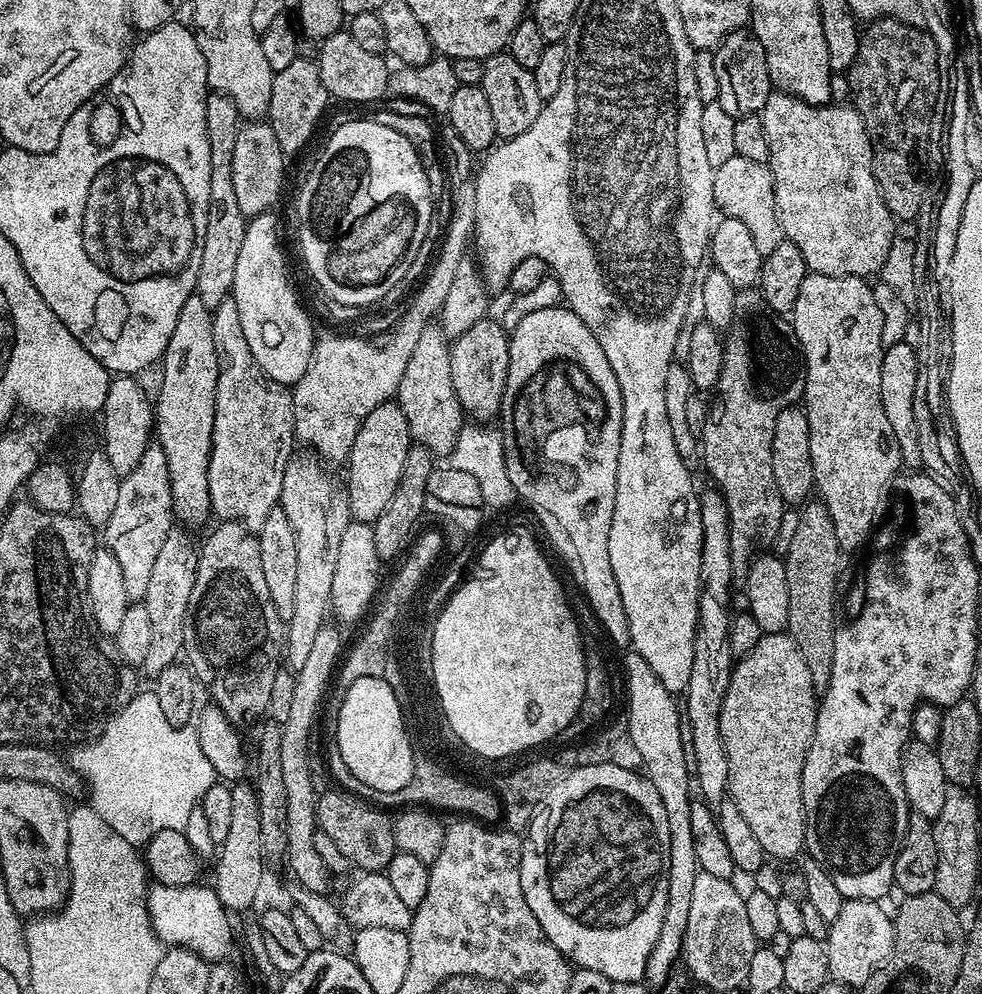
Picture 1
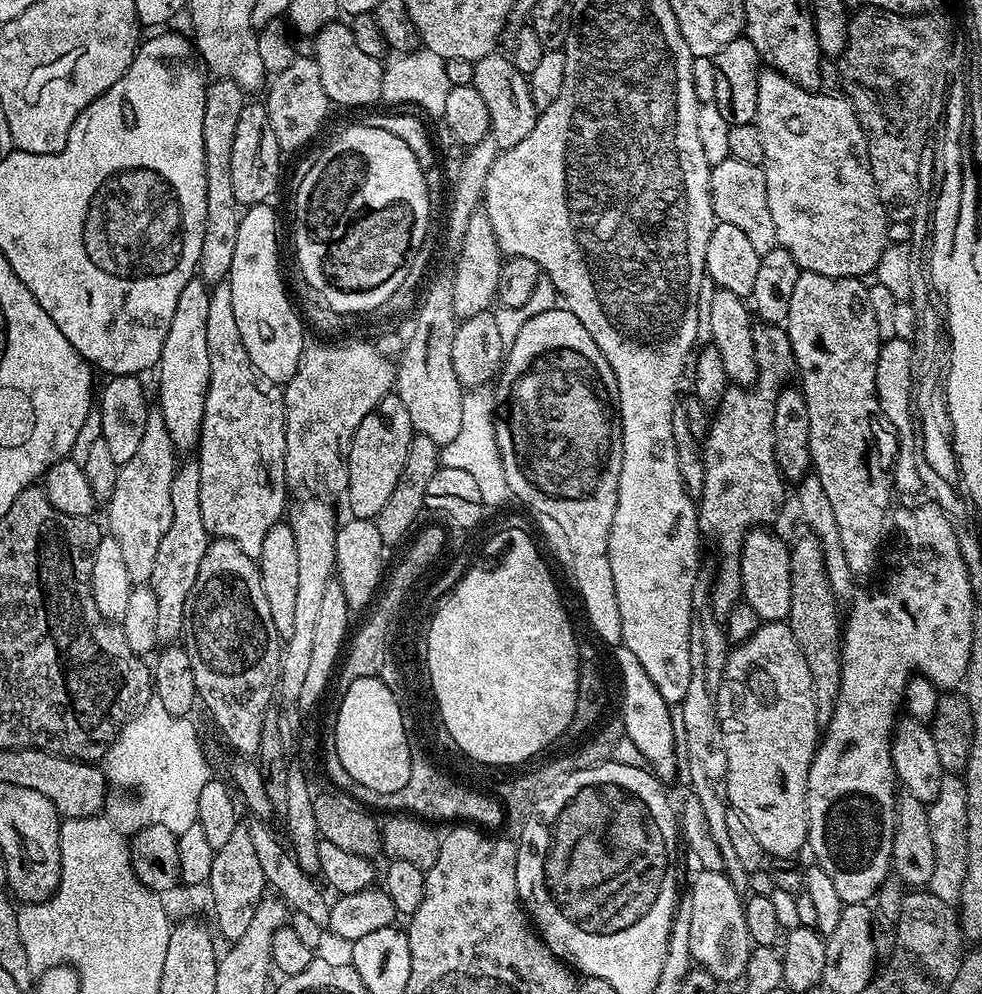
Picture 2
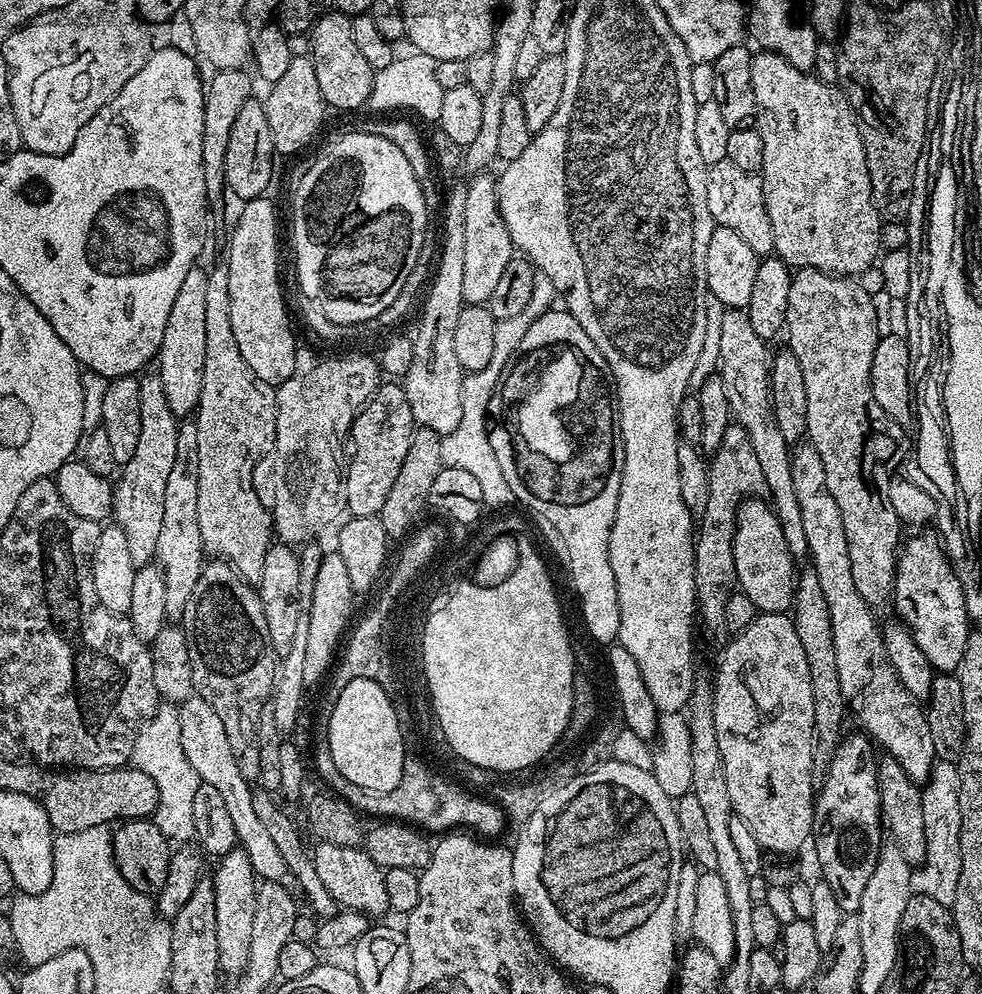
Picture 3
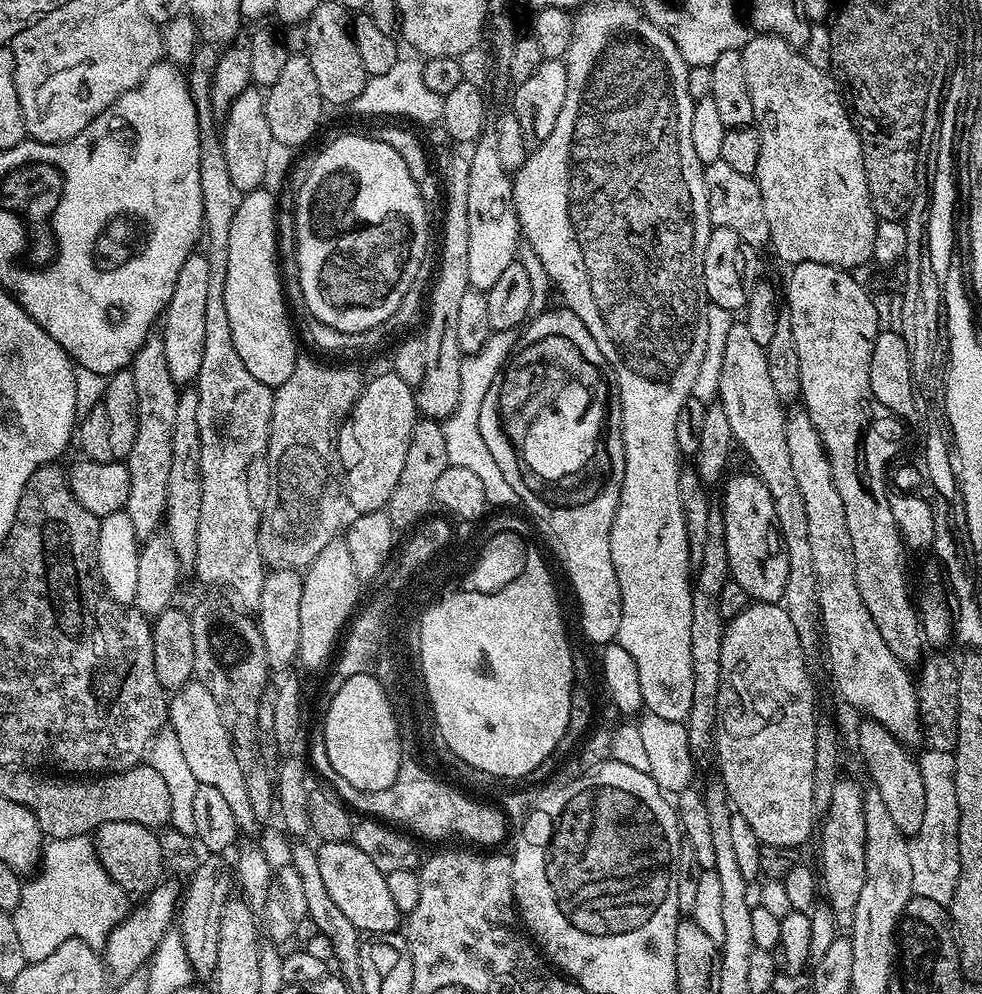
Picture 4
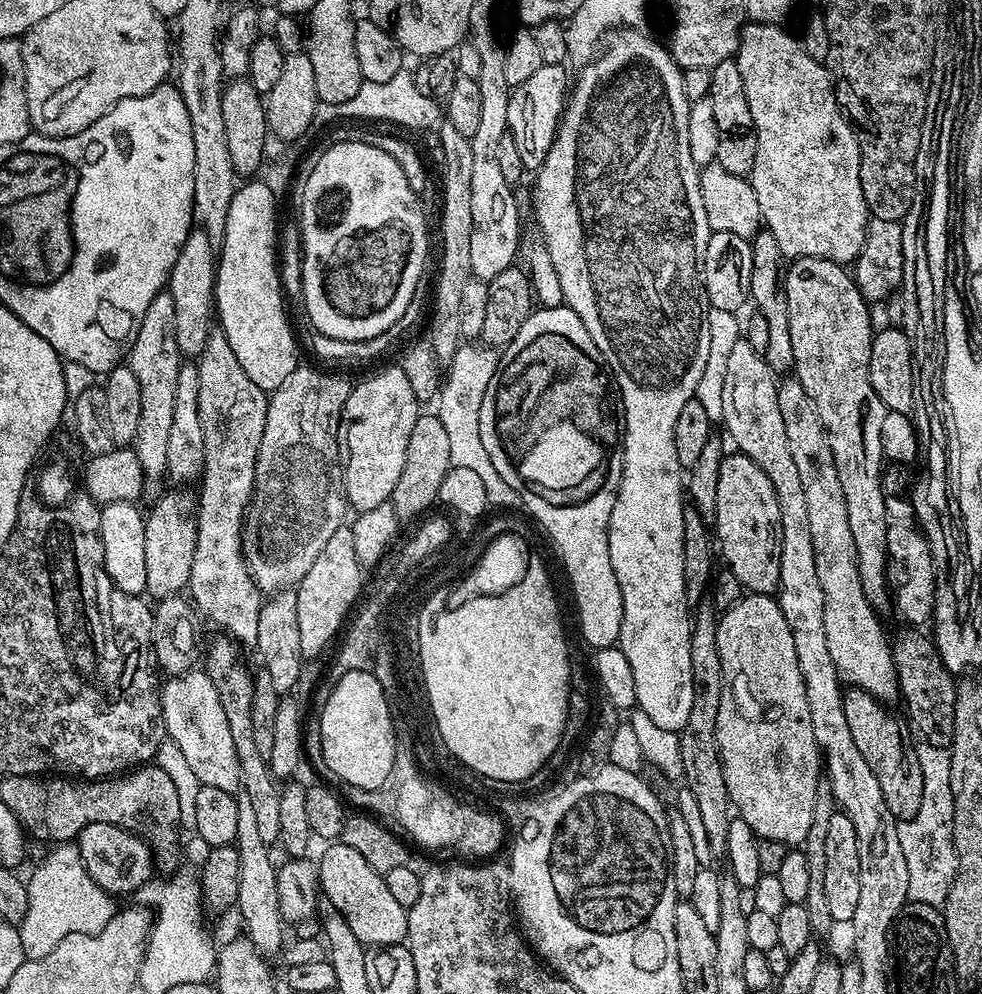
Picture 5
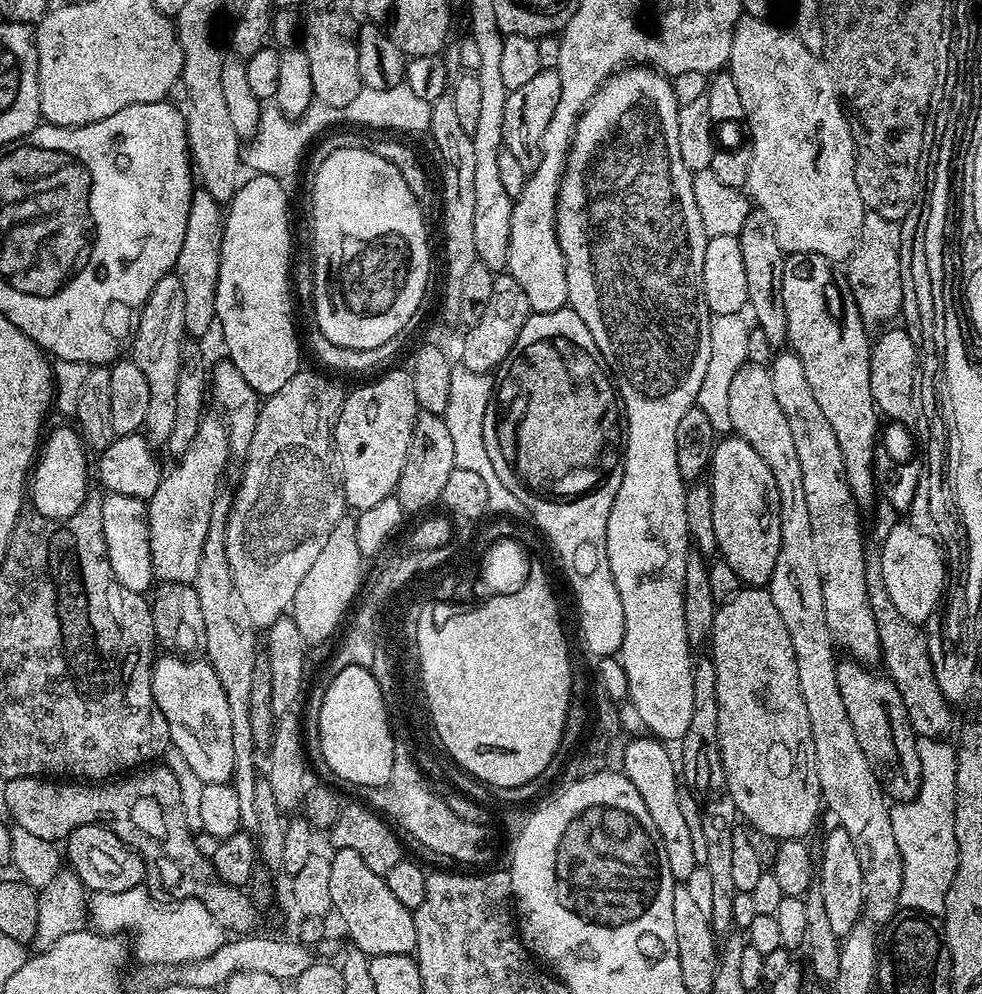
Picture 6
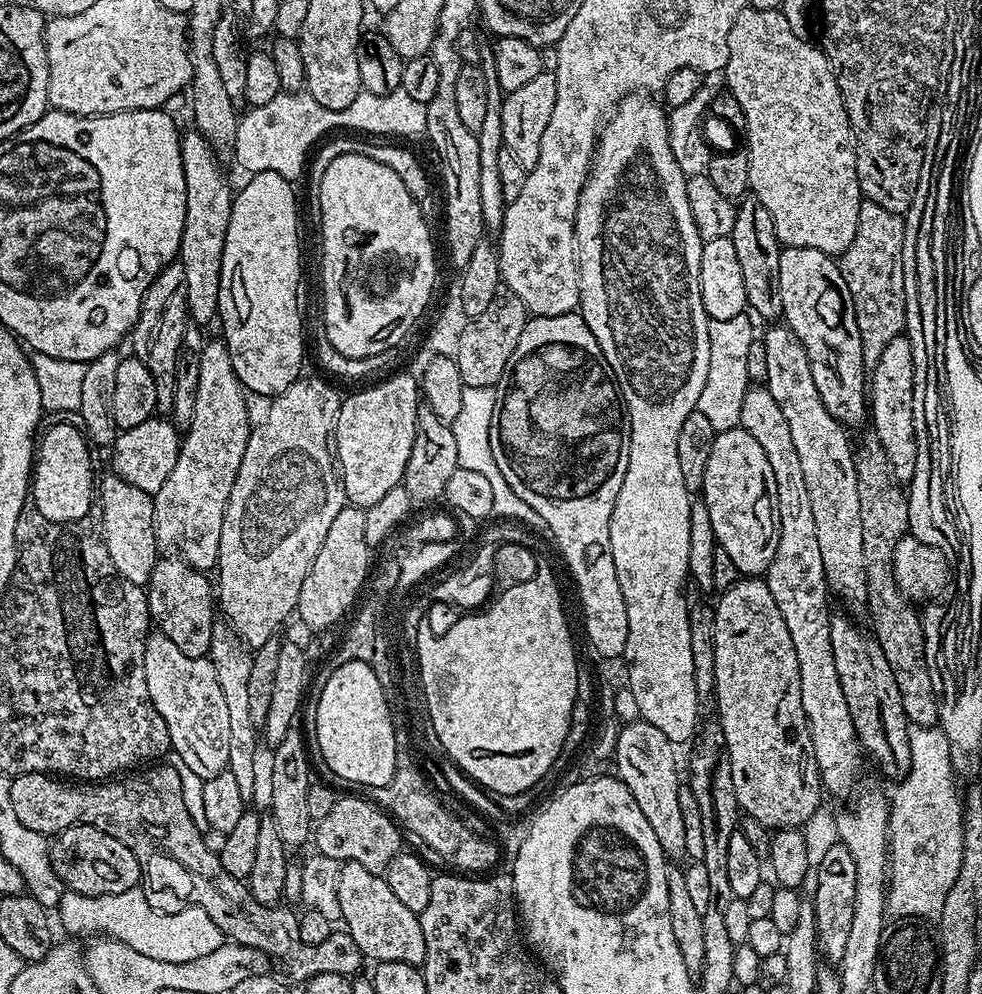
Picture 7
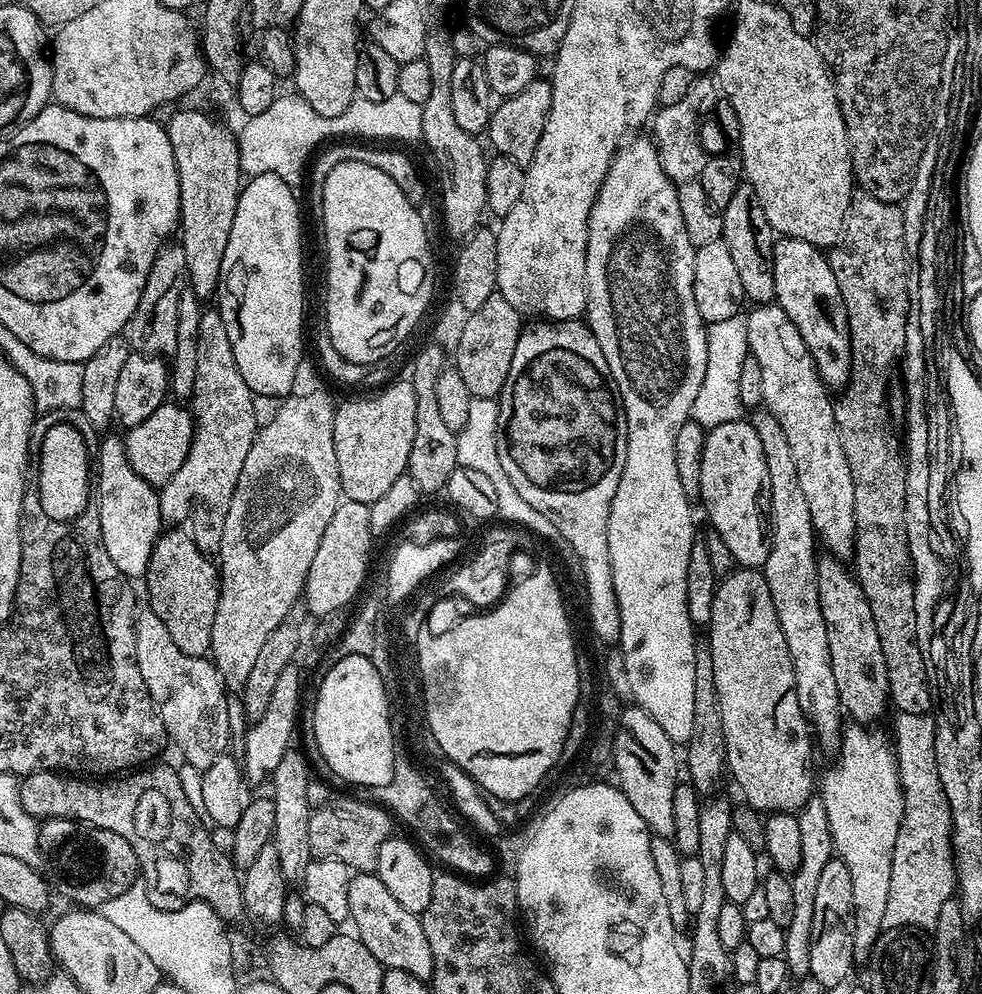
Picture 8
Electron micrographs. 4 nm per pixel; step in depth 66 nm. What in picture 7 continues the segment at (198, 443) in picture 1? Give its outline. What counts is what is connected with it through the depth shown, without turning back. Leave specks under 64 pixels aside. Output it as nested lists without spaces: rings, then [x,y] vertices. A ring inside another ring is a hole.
[[[185,131],[180,138],[182,166],[186,174],[186,222],[182,230],[178,263],[186,270],[186,302],[191,323],[205,326],[217,319],[218,290],[222,278],[222,250],[226,246],[226,230],[230,226],[230,210],[234,188],[228,185],[220,169],[217,153],[201,132]]]

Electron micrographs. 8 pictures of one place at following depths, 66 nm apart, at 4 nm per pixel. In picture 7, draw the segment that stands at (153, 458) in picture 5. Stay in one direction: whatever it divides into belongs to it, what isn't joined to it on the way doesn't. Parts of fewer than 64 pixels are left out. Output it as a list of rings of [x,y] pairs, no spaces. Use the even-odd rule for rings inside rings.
[[[178,262],[167,264],[156,275],[154,282],[146,290],[142,298],[140,313],[130,333],[135,359],[140,360],[150,370],[150,378],[154,378],[157,390],[156,412],[171,413],[174,406],[174,374],[178,354],[184,347],[184,330],[189,327],[188,303],[186,302],[186,270]]]

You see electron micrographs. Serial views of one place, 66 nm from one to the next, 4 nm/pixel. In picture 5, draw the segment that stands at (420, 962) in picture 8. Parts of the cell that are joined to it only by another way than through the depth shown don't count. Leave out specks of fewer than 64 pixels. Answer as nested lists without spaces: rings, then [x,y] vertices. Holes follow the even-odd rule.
[[[341,840],[329,843],[325,848],[316,864],[318,886],[323,897],[333,902],[346,918],[354,936],[361,944],[374,948],[403,943],[408,936],[407,909],[391,896],[383,875],[374,870],[358,850],[351,849]]]

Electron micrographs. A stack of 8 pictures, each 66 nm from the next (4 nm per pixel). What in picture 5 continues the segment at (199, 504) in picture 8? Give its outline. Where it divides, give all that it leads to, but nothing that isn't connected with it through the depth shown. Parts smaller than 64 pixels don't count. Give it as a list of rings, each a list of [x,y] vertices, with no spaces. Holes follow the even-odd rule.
[[[184,490],[165,491],[155,497],[152,509],[144,517],[146,526],[146,586],[149,597],[163,598],[183,593],[188,587],[190,566],[196,545],[197,501]]]

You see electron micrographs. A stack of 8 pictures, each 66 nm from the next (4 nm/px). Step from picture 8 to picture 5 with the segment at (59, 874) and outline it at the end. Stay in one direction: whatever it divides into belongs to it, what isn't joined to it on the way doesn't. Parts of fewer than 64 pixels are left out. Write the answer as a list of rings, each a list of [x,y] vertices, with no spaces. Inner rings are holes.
[[[91,824],[80,832],[78,837],[80,857],[94,882],[109,894],[128,892],[134,894],[154,876],[152,850],[145,841],[113,824]]]

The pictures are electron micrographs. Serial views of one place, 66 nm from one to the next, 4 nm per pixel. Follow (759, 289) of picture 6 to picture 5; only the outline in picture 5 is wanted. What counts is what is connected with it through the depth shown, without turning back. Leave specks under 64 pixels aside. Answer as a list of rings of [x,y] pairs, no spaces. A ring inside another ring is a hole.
[[[761,230],[752,237],[752,269],[750,270],[751,303],[756,303],[755,311],[766,320],[768,342],[763,354],[764,361],[778,374],[788,374],[796,367],[794,362],[794,346],[790,342],[790,309],[786,306],[786,286],[784,274],[788,270],[789,261],[782,254],[774,234]]]

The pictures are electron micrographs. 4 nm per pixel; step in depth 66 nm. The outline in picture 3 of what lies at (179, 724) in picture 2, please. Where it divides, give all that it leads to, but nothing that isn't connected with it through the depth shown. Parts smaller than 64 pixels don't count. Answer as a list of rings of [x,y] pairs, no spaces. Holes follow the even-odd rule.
[[[164,702],[157,708],[155,716],[141,727],[132,747],[131,763],[138,770],[150,774],[158,786],[160,801],[154,813],[156,824],[162,834],[176,842],[188,842],[195,837],[194,793],[200,785],[200,776],[186,758],[182,748],[182,730],[178,726],[179,711]]]

